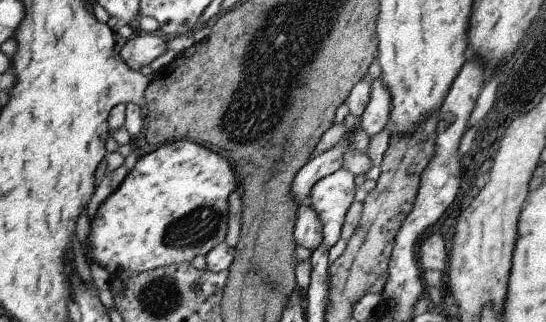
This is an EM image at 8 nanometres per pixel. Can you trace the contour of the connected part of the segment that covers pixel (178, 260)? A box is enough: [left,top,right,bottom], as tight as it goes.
[89,139,234,275]

